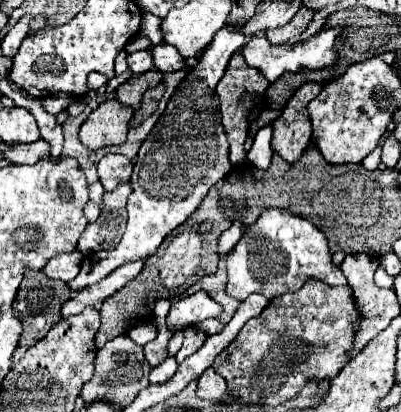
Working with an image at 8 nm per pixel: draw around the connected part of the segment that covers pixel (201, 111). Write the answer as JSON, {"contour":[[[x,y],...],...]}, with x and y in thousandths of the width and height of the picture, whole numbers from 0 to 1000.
{"contour":[[[586,58],[551,68],[501,136],[491,136],[491,155],[466,170],[466,184],[441,209],[406,282],[357,340],[327,422],[332,471],[317,490],[317,558],[292,602],[252,607],[207,626],[202,660],[167,684],[182,709],[257,680],[317,636],[362,631],[372,617],[387,617],[406,578],[441,553],[496,500],[521,456],[576,413],[536,209],[551,194],[576,131],[611,107],[611,92],[586,83],[581,68]]]}

